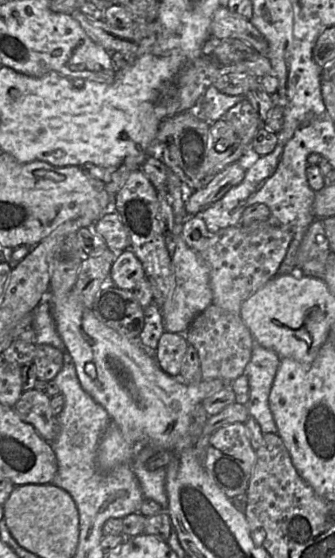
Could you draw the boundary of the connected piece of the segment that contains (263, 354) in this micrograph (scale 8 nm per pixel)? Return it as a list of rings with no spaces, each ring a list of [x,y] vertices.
[[[254,339],[251,359],[244,374],[248,378],[249,415],[260,425],[262,433],[277,433],[277,426],[269,406],[269,395],[280,364],[279,356]]]

